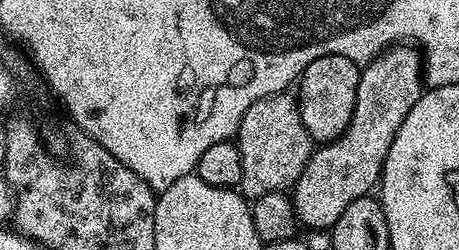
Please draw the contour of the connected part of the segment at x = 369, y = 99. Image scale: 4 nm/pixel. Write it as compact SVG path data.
M400 44L388 48L362 67L359 83L355 89L357 100L347 131L339 138L334 138L332 142L322 143L312 153L301 176L295 181L293 193L290 195L291 202L295 206L295 215L306 229L308 226L311 230L330 231L331 227L337 224L337 220L341 220L341 212L345 212L345 208L349 208L353 200L368 197L378 187L383 177L385 156L389 156L389 148L393 144L397 128L401 128L405 116L409 116L413 104L417 104L424 89L425 67L420 51L414 45Z

